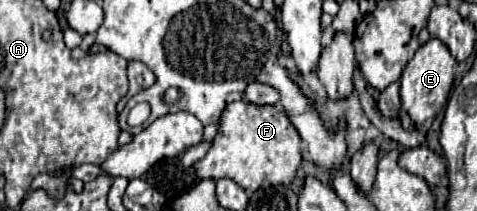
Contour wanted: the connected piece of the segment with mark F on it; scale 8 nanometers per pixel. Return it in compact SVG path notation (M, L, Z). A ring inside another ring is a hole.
M235 101L225 107L221 129L215 135L209 153L195 163L195 169L199 179L233 179L245 191L257 191L261 187L293 183L301 161L301 137L285 113L279 113L273 105L259 107Z

